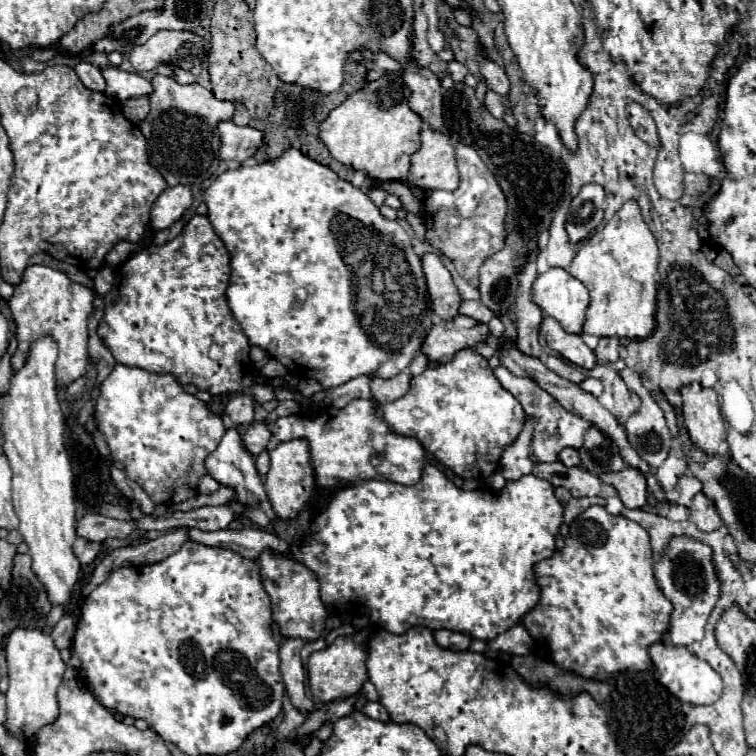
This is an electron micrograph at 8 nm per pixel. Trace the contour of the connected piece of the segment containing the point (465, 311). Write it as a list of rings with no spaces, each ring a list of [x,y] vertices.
[[[477,300],[475,302],[463,302],[461,308],[459,308],[459,314],[469,316],[469,318],[481,322],[481,324],[487,324],[493,318],[493,314],[481,302],[477,302]]]

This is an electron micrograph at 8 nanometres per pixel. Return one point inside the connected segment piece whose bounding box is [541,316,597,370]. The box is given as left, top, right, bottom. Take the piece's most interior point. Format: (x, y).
(570, 346)

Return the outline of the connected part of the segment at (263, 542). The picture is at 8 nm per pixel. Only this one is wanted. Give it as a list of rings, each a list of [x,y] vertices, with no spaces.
[[[257,526],[241,528],[241,530],[217,530],[217,532],[201,532],[197,528],[191,528],[189,540],[197,542],[197,544],[213,546],[213,548],[225,546],[225,548],[229,548],[229,550],[233,550],[249,560],[257,560],[257,556],[265,548],[271,548],[277,554],[289,552],[289,544],[285,540],[281,540],[275,534],[271,534],[263,528],[257,528]]]

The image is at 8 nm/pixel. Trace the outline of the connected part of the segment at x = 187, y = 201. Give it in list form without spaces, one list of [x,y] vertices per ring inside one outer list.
[[[177,184],[167,188],[151,206],[151,226],[155,230],[169,228],[173,222],[177,222],[183,212],[191,206],[193,194],[189,186]]]

